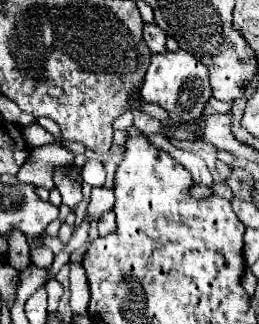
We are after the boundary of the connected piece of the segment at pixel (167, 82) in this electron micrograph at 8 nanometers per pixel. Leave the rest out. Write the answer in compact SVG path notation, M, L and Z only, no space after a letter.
M166 51L154 53L150 59L150 67L142 85L142 99L162 105L170 119L176 123L188 123L202 115L206 101L212 97L208 69L196 61L188 51Z

